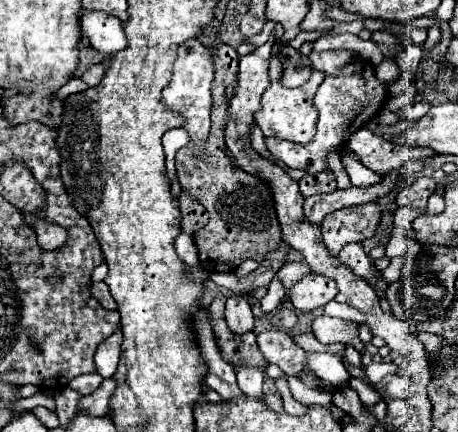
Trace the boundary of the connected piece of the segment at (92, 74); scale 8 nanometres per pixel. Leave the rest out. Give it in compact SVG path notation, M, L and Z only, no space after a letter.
M97 64L87 70L81 77L88 86L93 87L99 84L103 74L105 74L106 67L104 64Z

